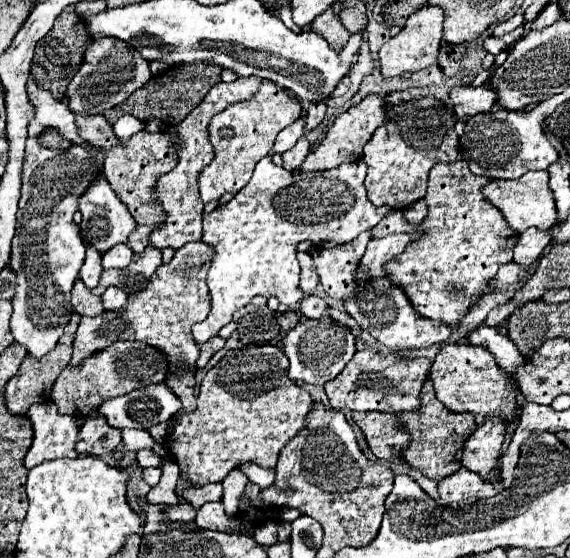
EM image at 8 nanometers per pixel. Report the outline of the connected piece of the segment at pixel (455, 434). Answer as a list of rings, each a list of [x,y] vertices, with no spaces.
[[[431,379],[425,381],[423,385],[423,393],[421,393],[421,409],[415,413],[395,413],[399,417],[399,421],[403,423],[403,427],[407,429],[407,433],[411,435],[411,445],[407,451],[403,451],[405,461],[421,471],[425,477],[433,479],[433,481],[441,481],[443,477],[455,473],[461,467],[461,461],[457,459],[457,453],[461,451],[465,439],[469,439],[469,435],[477,429],[473,415],[469,413],[453,413],[449,411],[437,397],[433,391],[433,383]]]

